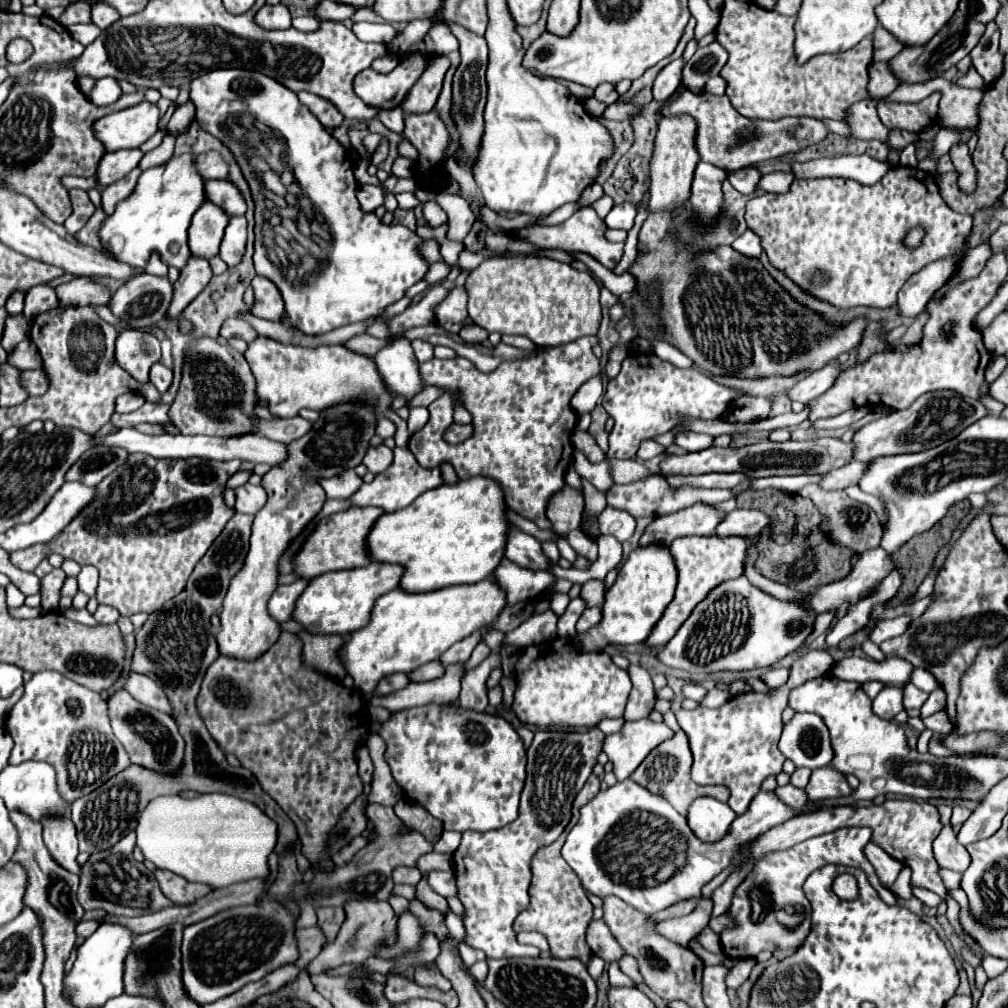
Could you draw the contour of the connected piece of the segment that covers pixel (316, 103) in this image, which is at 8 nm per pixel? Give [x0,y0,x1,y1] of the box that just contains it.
[297,92,343,128]

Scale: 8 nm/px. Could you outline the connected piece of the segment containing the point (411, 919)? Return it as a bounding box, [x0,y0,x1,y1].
[377,912,425,958]

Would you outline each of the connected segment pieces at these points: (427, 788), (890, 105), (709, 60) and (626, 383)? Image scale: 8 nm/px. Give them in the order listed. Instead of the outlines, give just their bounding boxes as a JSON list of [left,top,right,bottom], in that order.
[[377,702,525,832],[879,92,941,132],[682,40,729,94],[603,354,739,458]]

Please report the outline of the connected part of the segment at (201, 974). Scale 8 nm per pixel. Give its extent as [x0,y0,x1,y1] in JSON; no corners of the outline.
[183,896,297,1004]

